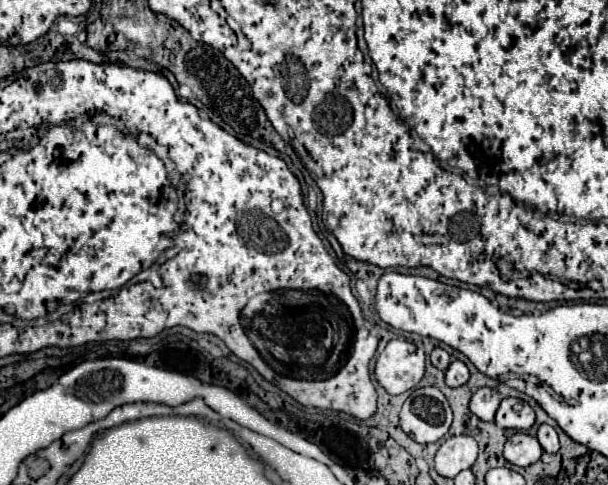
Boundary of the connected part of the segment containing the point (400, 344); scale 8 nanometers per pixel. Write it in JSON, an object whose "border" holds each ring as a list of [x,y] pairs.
{"border":[[[401,338],[391,340],[375,364],[375,378],[389,394],[403,394],[415,388],[423,374],[425,352]]]}

